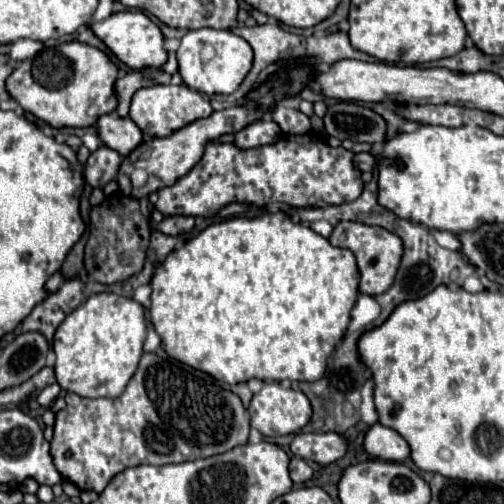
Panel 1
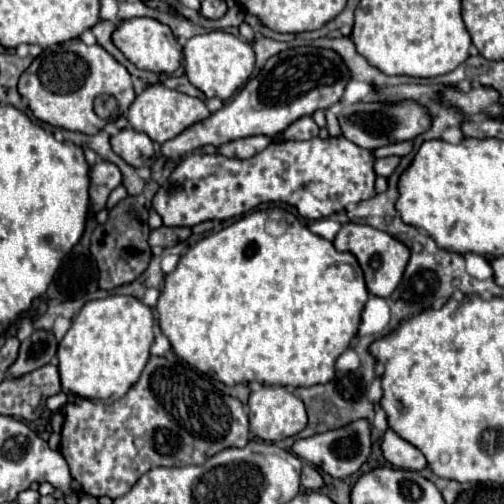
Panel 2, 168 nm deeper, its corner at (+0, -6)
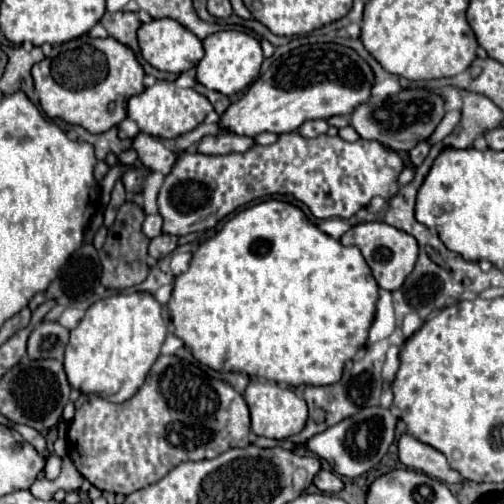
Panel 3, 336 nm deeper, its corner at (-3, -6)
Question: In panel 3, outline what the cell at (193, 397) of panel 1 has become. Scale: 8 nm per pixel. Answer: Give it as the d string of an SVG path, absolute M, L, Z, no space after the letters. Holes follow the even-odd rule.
M161 355L151 367L143 387L129 401L111 403L103 397L91 397L77 407L77 413L67 429L67 453L79 473L97 489L129 495L157 483L183 461L213 459L231 447L251 445L249 433L249 409L241 393L237 393L227 381L211 377L197 363Z

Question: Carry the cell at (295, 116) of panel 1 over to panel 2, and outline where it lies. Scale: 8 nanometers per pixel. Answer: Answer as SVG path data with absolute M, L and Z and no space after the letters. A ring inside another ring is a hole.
M300 117L294 123L290 123L286 127L286 131L282 133L284 139L312 139L318 137L318 125L312 121L312 117Z

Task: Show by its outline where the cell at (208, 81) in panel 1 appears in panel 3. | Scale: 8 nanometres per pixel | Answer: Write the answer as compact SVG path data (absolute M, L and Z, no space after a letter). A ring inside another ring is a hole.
M219 31L215 35L209 35L203 41L203 47L205 57L197 65L197 81L207 89L219 91L223 95L233 95L241 93L257 79L263 63L263 51L261 43L255 37L241 31Z

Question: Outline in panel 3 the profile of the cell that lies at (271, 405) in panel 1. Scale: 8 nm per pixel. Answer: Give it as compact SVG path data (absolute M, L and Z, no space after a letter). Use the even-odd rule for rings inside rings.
M259 381L259 383L249 383L245 393L243 393L249 411L251 411L251 431L261 437L273 437L273 439L287 439L291 435L297 435L307 421L307 403L297 397L289 387L269 383L269 381Z

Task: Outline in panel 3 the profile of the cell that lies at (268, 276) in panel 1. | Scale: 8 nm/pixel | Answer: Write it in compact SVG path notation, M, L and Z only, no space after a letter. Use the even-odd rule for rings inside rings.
M269 199L269 201L257 203L253 207L239 211L235 217L231 217L223 225L223 229L217 235L213 235L209 241L201 243L201 247L195 251L195 255L189 263L189 269L175 277L175 289L173 289L173 295L167 303L167 307L171 311L175 335L187 347L191 347L191 353L199 363L203 363L215 371L245 371L251 377L259 375L259 377L275 381L275 383L285 383L285 385L297 387L297 385L331 385L341 379L341 371L343 371L345 363L351 361L353 355L367 341L367 333L369 333L369 327L375 317L377 299L379 299L379 285L373 279L371 269L365 263L365 259L357 247L345 247L337 239L319 231L317 225L309 223L307 215L299 207L285 203L285 201Z

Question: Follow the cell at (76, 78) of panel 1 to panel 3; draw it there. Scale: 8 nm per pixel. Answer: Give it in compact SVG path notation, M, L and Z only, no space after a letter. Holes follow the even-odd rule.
M83 35L79 39L53 45L53 51L49 57L45 57L41 63L33 67L33 79L35 79L35 91L39 93L39 103L47 117L63 119L71 125L81 125L89 133L103 133L115 125L119 125L127 117L127 101L133 95L143 93L143 77L145 71L141 63L137 61L137 55L131 47L123 45L121 41L113 37L105 39L93 39L89 35Z

